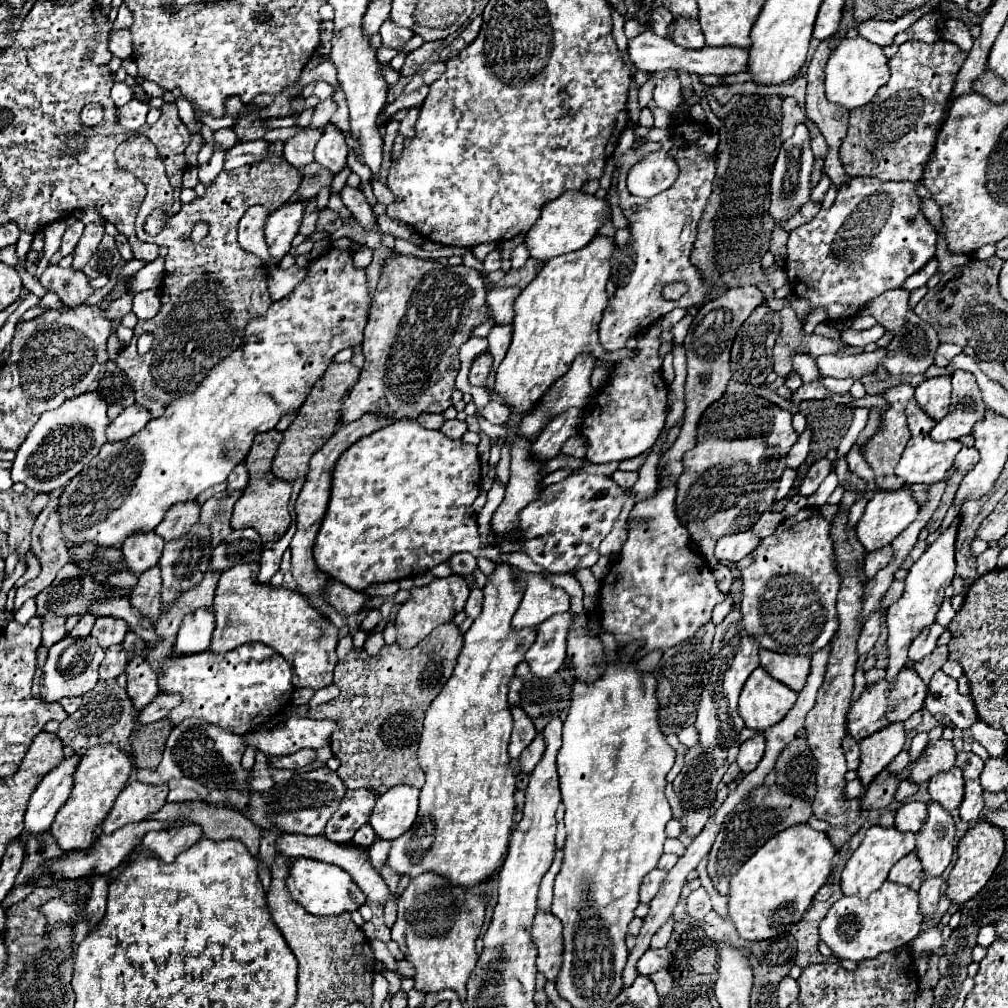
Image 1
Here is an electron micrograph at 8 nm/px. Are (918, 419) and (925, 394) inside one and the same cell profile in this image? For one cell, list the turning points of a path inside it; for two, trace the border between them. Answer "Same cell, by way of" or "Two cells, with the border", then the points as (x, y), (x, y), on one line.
Two cells, with the border (914, 398), (917, 400), (919, 407), (936, 422)

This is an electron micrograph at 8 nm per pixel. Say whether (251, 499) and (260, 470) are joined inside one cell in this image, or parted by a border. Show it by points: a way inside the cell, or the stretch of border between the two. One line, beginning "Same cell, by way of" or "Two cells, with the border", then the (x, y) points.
Same cell, by way of (258, 485)

